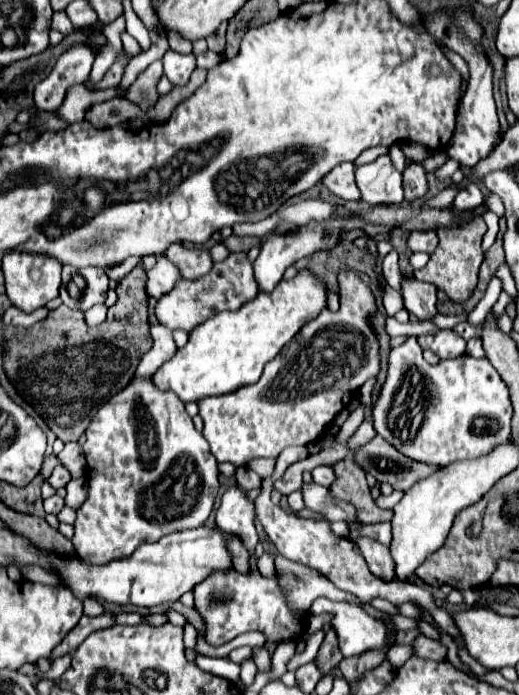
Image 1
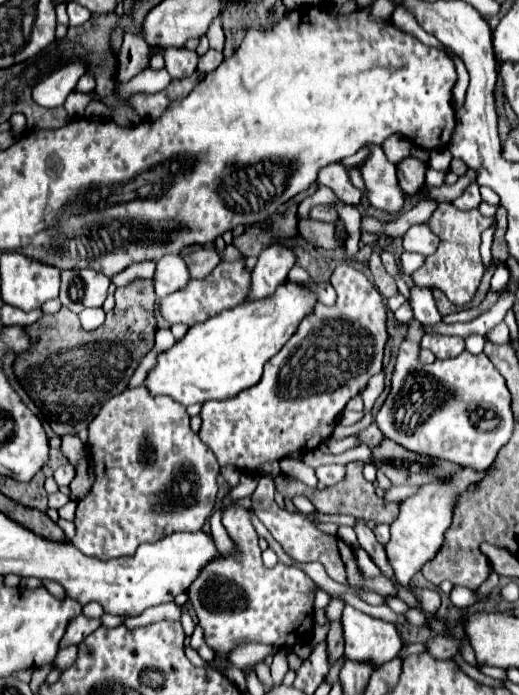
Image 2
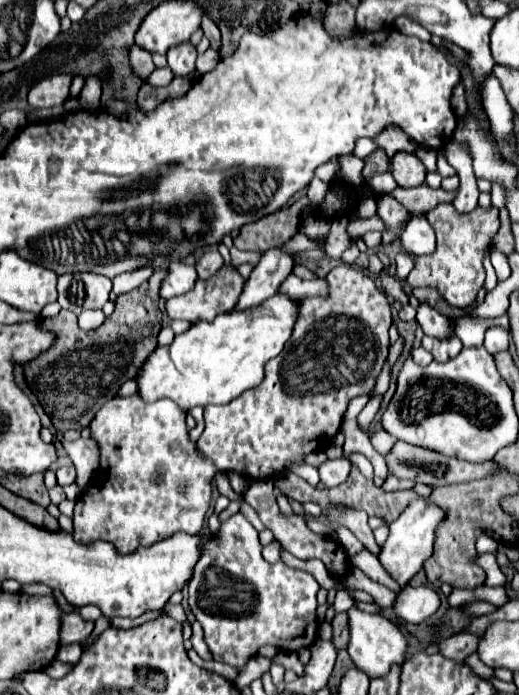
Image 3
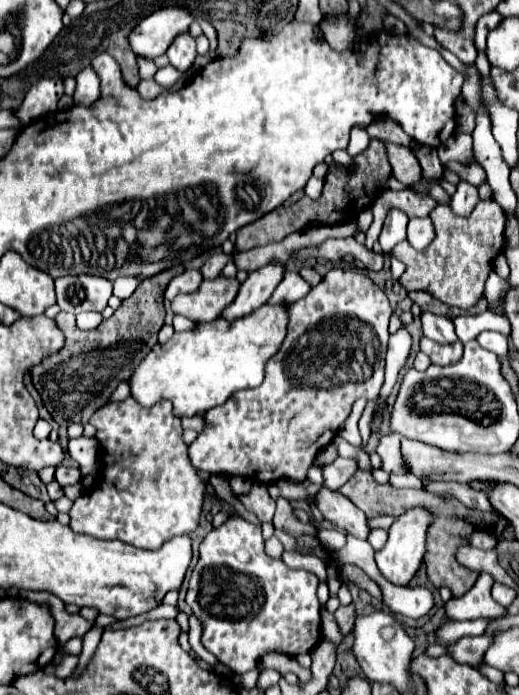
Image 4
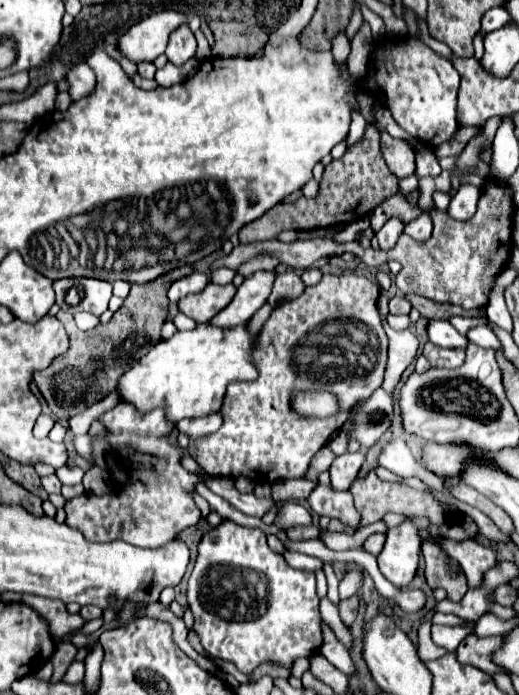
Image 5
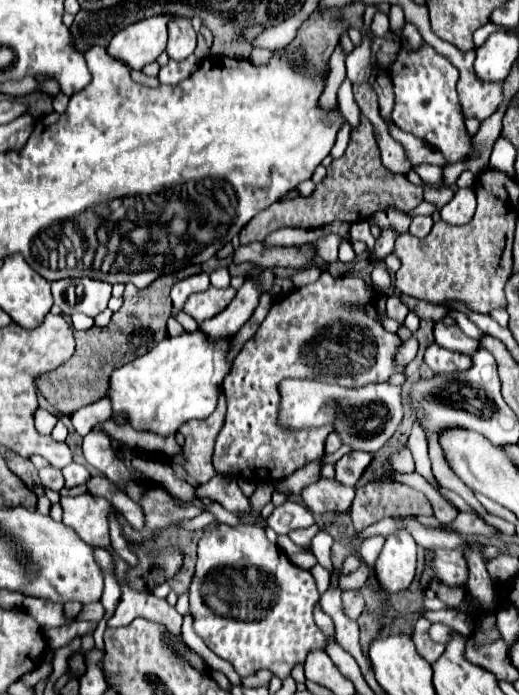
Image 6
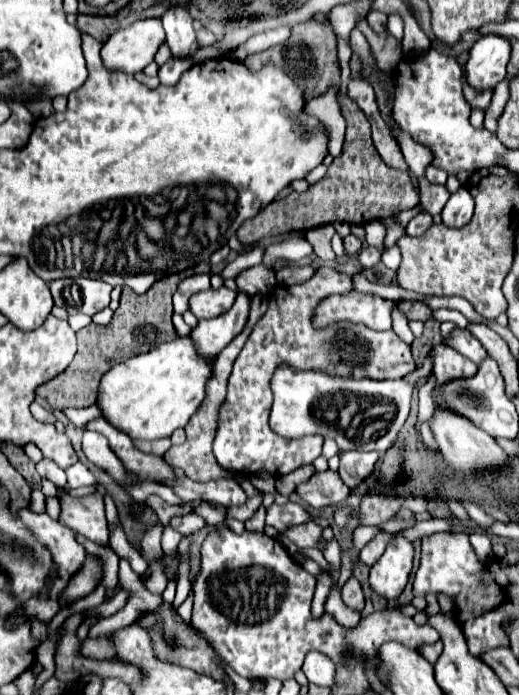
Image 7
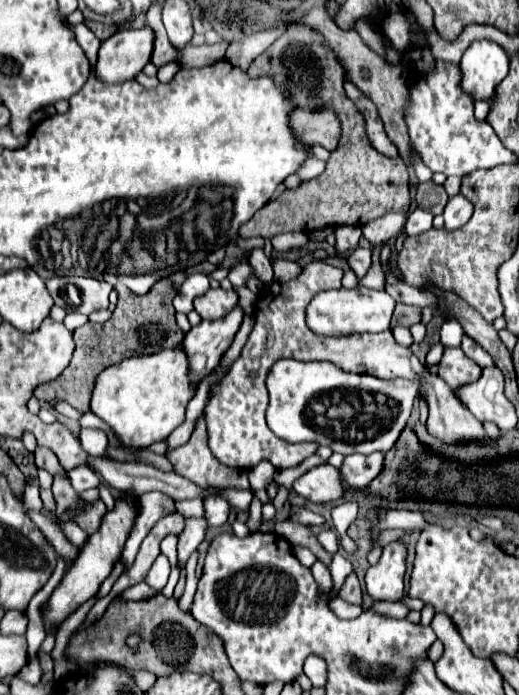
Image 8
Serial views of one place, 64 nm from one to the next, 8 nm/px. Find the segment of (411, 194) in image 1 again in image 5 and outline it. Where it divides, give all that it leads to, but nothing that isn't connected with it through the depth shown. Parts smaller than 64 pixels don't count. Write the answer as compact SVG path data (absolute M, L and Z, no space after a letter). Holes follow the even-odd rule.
M380 130L380 146L382 146L382 156L390 168L392 174L396 174L398 178L406 178L410 174L414 174L414 150L408 146L408 142L404 140L396 140L392 138L386 130Z

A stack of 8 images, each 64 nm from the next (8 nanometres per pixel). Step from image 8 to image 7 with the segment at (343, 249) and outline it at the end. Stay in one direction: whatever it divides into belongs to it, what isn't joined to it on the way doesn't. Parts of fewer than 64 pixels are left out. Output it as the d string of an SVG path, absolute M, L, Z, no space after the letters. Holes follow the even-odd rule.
M349 234L347 237L343 239L343 243L347 254L351 257L355 257L358 255L358 252L362 248L362 242L359 238L354 236L353 234Z

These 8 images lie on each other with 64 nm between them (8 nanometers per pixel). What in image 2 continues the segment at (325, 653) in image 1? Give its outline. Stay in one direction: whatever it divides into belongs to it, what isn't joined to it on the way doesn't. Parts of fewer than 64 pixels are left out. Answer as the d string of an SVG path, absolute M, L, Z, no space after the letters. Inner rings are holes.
M334 620L330 624L330 632L328 632L328 652L332 652L332 662L338 660L344 654L344 634L342 634L342 622Z

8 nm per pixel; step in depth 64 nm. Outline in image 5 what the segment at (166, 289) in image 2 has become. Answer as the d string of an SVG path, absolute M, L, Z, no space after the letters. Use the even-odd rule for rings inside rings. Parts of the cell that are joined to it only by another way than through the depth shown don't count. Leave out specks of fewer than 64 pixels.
M192 272L190 276L180 278L180 280L176 280L176 282L170 286L168 298L170 298L170 302L178 302L180 298L184 298L184 296L188 296L188 294L202 292L208 282L210 282L210 280L208 280L206 274L202 274L202 272Z

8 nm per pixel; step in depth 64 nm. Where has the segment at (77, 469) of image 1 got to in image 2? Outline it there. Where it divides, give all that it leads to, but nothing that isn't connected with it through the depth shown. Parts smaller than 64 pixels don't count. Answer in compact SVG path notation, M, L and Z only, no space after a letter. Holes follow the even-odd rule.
M64 436L64 438L62 438L62 450L64 450L66 458L68 458L72 464L76 464L80 448L82 448L82 442L80 442L78 436Z

